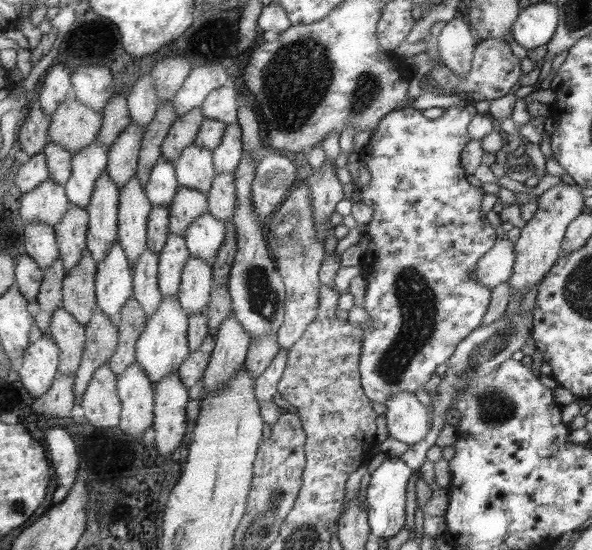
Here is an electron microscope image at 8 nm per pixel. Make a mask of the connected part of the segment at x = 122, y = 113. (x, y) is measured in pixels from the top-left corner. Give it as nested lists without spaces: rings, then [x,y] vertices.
[[[113,95],[101,113],[104,121],[101,123],[100,134],[96,139],[104,147],[110,148],[115,139],[131,124],[127,108],[127,97]]]

